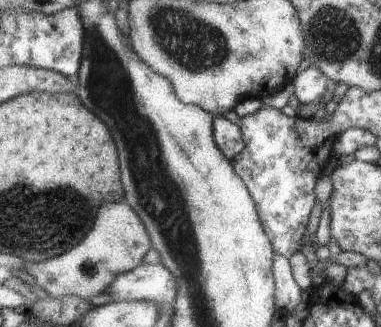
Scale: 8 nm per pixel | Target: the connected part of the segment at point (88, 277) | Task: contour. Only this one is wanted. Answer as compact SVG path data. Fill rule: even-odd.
M102 203L96 213L92 229L85 233L78 245L72 246L68 253L46 259L46 261L29 263L24 270L34 278L48 298L62 299L66 296L78 296L82 299L96 297L106 292L108 285L119 275L132 271L142 263L150 249L152 241L136 211L127 203Z

